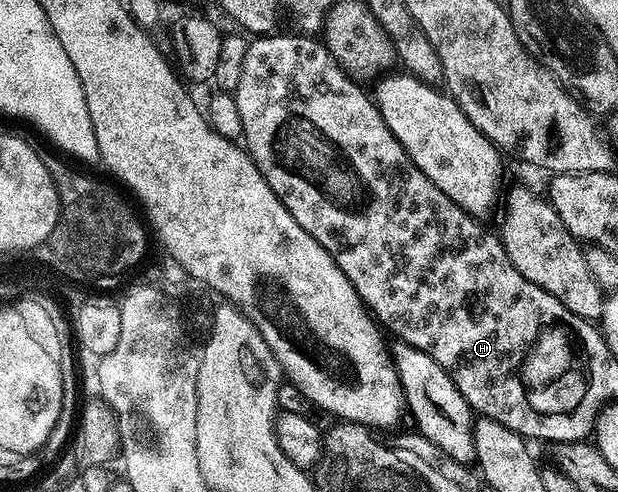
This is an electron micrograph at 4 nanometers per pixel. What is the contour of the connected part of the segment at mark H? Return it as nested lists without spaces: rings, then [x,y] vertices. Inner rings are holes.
[[[279,34],[261,35],[248,42],[241,64],[239,83],[232,96],[238,105],[242,120],[241,136],[244,148],[259,167],[263,179],[267,179],[271,191],[275,191],[275,195],[285,204],[295,223],[299,223],[299,227],[305,225],[305,209],[301,209],[301,193],[309,193],[309,201],[317,201],[317,205],[309,205],[309,233],[331,255],[331,259],[335,259],[338,267],[349,269],[347,279],[357,288],[357,294],[371,310],[374,318],[390,334],[397,333],[393,335],[407,342],[413,349],[431,355],[431,359],[435,359],[435,363],[439,363],[439,367],[443,367],[443,371],[451,375],[455,387],[459,387],[463,399],[467,399],[474,414],[495,419],[526,439],[538,437],[541,441],[549,441],[548,443],[586,440],[594,432],[597,416],[601,414],[602,409],[583,411],[583,415],[575,413],[579,409],[579,403],[593,399],[587,397],[591,387],[591,373],[583,363],[583,359],[589,357],[587,353],[589,349],[577,331],[567,339],[567,327],[563,327],[563,321],[559,321],[555,313],[555,311],[563,311],[563,303],[559,303],[555,295],[547,295],[543,287],[535,287],[531,279],[523,279],[523,275],[515,271],[511,259],[507,259],[507,251],[500,236],[496,232],[488,233],[481,226],[482,222],[478,218],[463,211],[463,207],[459,207],[451,199],[447,199],[447,195],[443,195],[443,191],[439,191],[439,187],[435,187],[435,183],[431,183],[431,179],[427,179],[427,175],[423,175],[423,171],[415,167],[415,163],[407,155],[399,139],[395,139],[395,135],[387,127],[374,98],[370,94],[368,97],[361,90],[362,86],[346,74],[320,40],[309,35]]]

